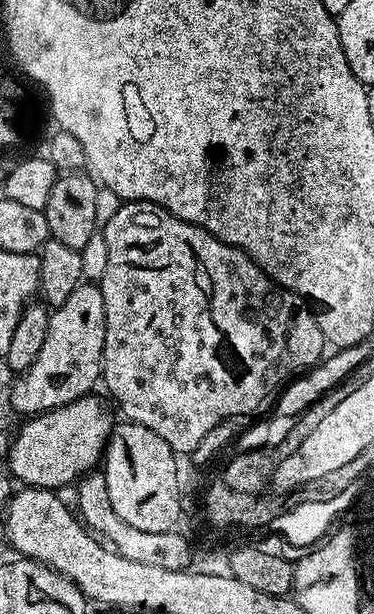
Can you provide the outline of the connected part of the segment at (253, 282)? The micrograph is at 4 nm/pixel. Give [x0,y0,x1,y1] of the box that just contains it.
[100,202,328,455]

